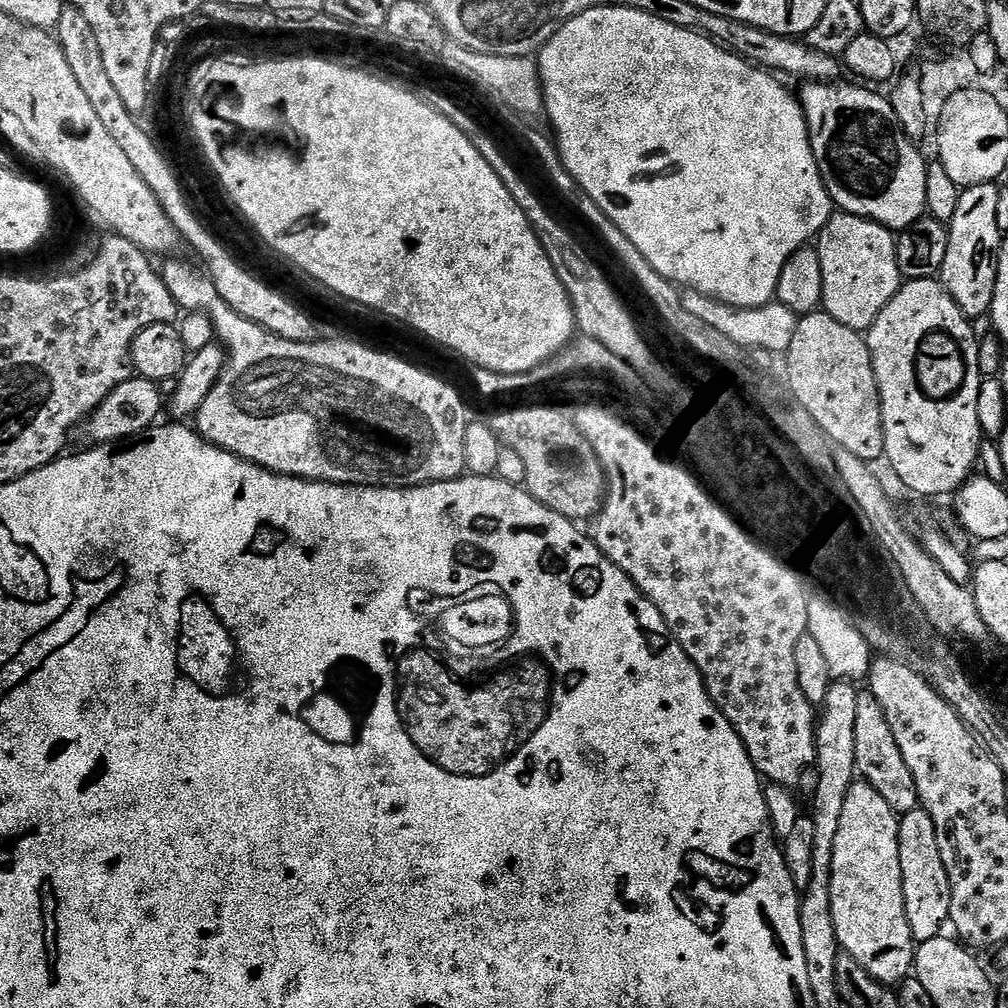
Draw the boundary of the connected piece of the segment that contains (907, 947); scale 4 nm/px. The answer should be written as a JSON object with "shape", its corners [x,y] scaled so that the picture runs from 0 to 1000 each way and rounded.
{"shape":[[[850,773],[849,777],[843,780],[843,788],[839,788],[835,812],[831,818],[831,827],[827,831],[827,859],[823,875],[823,903],[827,903],[827,923],[831,927],[834,941],[841,944],[843,950],[847,950],[847,954],[851,954],[851,958],[855,958],[855,962],[859,962],[859,966],[863,966],[863,970],[867,970],[872,976],[882,978],[892,978],[906,963],[911,939],[911,936],[904,929],[904,921],[899,909],[899,894],[896,890],[896,865],[892,854],[892,817],[891,807],[883,804],[883,799],[873,791],[871,784],[867,784],[867,780],[863,780],[858,774]]]}

